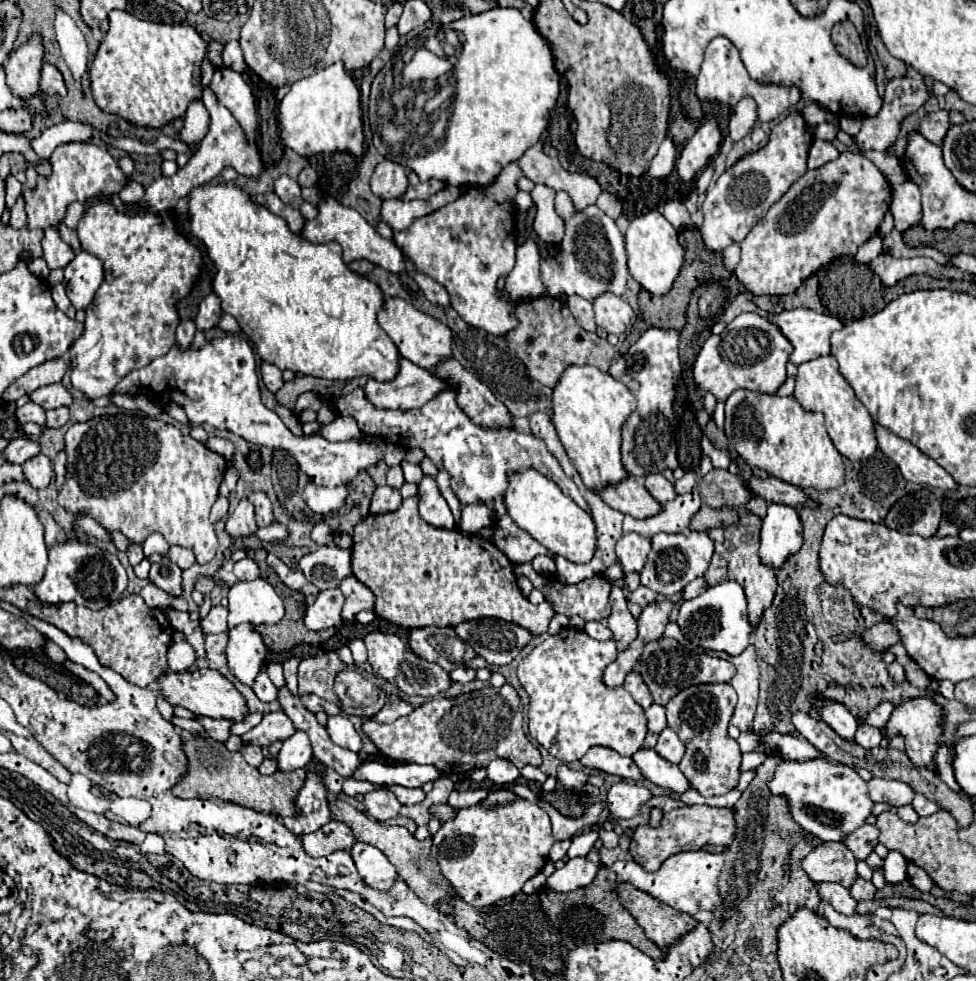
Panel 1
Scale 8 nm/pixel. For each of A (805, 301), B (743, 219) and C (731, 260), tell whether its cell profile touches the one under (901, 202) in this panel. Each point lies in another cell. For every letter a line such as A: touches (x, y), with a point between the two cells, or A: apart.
A: apart
B: apart
C: apart

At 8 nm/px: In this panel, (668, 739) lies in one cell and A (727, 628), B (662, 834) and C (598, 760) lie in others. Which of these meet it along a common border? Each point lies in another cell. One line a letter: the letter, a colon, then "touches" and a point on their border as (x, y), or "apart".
A: apart
B: apart
C: apart

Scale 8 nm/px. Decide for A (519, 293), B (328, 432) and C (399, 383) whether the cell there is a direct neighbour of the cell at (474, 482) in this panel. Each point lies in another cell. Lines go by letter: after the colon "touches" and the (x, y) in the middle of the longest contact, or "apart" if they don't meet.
A: apart
B: touches (354, 419)
C: touches (399, 408)

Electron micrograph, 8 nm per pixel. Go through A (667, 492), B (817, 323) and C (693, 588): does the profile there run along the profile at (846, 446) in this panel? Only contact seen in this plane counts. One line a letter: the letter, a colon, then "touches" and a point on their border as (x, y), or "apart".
A: apart
B: touches (813, 359)
C: apart

